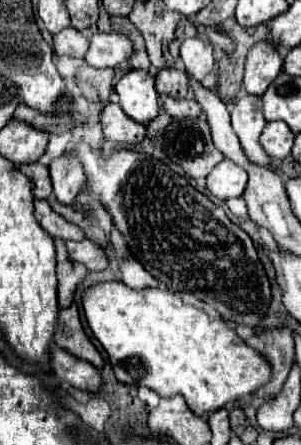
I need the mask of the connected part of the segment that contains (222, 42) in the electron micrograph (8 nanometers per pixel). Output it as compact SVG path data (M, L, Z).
M205 26L205 36L209 38L209 42L211 42L219 52L227 52L227 54L231 54L231 52L235 50L233 40L231 40L229 36L225 36L223 32L211 28L211 26Z

